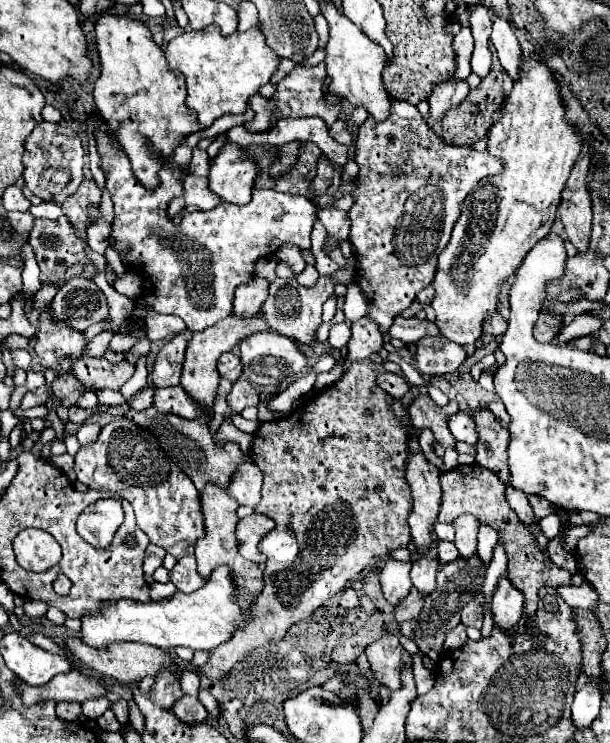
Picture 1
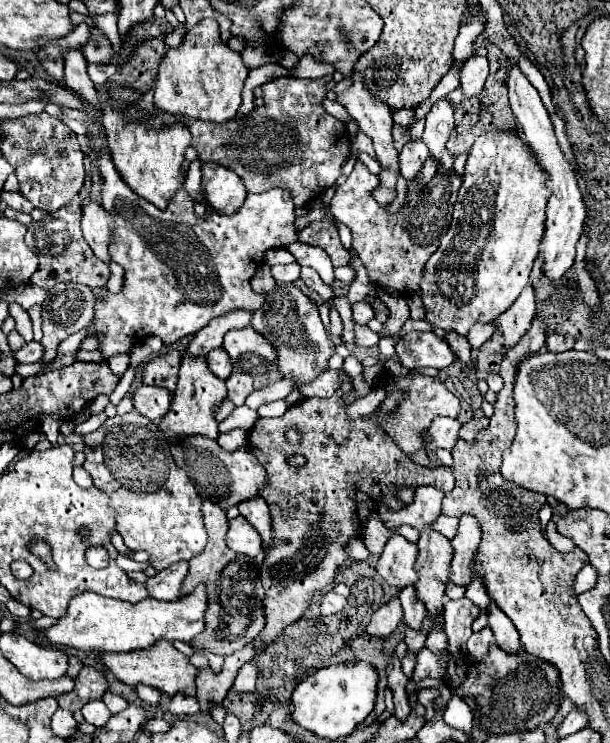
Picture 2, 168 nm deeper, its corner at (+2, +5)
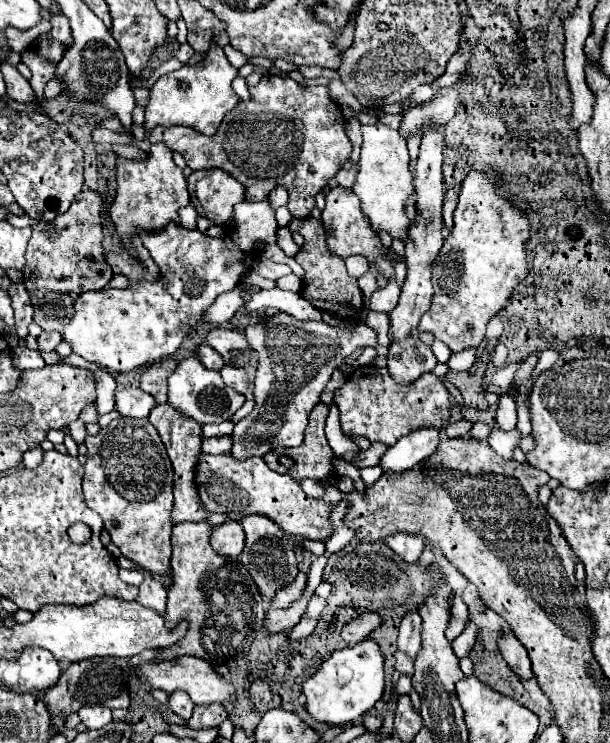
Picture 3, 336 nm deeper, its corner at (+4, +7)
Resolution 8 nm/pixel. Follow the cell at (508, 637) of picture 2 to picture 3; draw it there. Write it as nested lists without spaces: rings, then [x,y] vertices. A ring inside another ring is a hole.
[[[504,632],[500,636],[500,652],[504,656],[504,660],[508,662],[510,670],[520,678],[520,680],[530,680],[534,678],[532,674],[532,666],[530,666],[530,658],[526,648],[516,640],[516,636],[512,632]]]

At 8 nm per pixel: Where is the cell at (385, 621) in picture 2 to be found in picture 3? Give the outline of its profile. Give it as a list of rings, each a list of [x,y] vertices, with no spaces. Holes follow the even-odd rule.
[[[376,612],[360,614],[358,618],[354,618],[354,620],[350,620],[348,624],[344,624],[344,628],[342,628],[342,632],[340,632],[340,638],[342,638],[348,646],[354,646],[354,644],[358,644],[360,640],[368,638],[380,624],[382,624],[380,614],[376,614]]]

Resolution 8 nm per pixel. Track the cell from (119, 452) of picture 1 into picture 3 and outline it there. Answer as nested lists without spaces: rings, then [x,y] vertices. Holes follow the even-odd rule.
[[[116,418],[108,428],[102,428],[96,436],[86,436],[84,444],[88,446],[86,464],[84,464],[84,502],[88,508],[100,514],[104,528],[108,530],[112,542],[120,548],[122,556],[144,566],[148,572],[166,574],[170,568],[172,556],[172,464],[166,456],[166,448],[148,420]]]

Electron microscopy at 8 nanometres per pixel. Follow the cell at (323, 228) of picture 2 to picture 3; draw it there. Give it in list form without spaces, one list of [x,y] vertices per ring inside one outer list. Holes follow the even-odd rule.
[[[292,218],[292,222],[288,224],[288,228],[292,232],[300,232],[304,236],[304,248],[300,250],[300,254],[296,254],[296,262],[304,268],[304,280],[302,280],[302,290],[300,294],[318,310],[322,312],[330,312],[334,316],[342,316],[348,320],[356,320],[362,312],[362,292],[358,288],[358,280],[348,276],[344,260],[336,258],[328,252],[326,248],[326,234],[322,228],[322,220],[316,218],[304,218],[304,220],[296,220]]]

